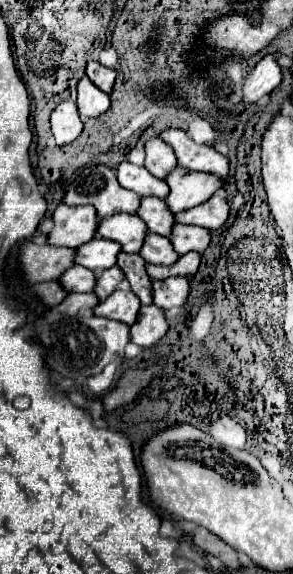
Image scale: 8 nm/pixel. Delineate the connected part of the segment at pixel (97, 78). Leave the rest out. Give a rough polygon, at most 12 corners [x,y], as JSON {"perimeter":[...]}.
{"perimeter":[[99,62],[87,64],[87,76],[111,94],[117,72]]}

